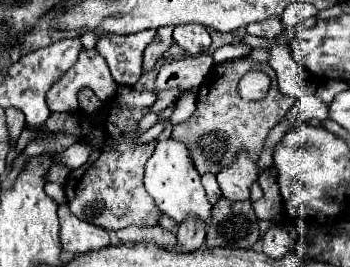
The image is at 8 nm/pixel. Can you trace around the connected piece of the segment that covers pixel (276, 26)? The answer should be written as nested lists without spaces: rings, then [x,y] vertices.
[[[271,17],[269,21],[257,23],[257,25],[249,25],[247,33],[249,35],[257,35],[257,37],[265,37],[265,39],[275,39],[281,31],[283,31],[283,23],[279,17]]]

